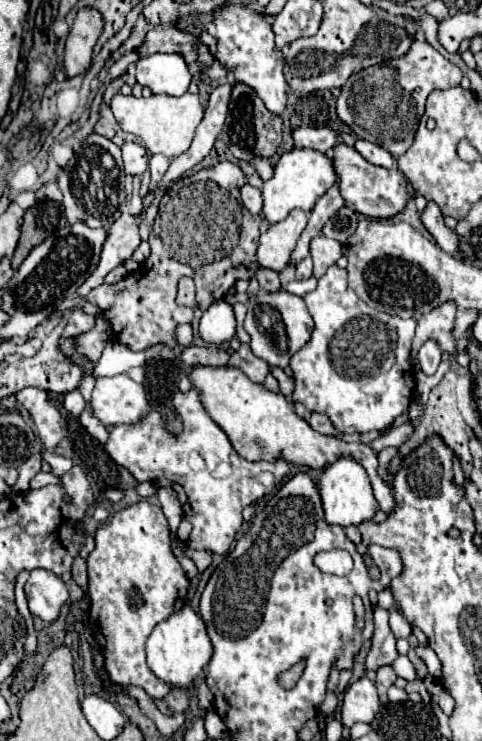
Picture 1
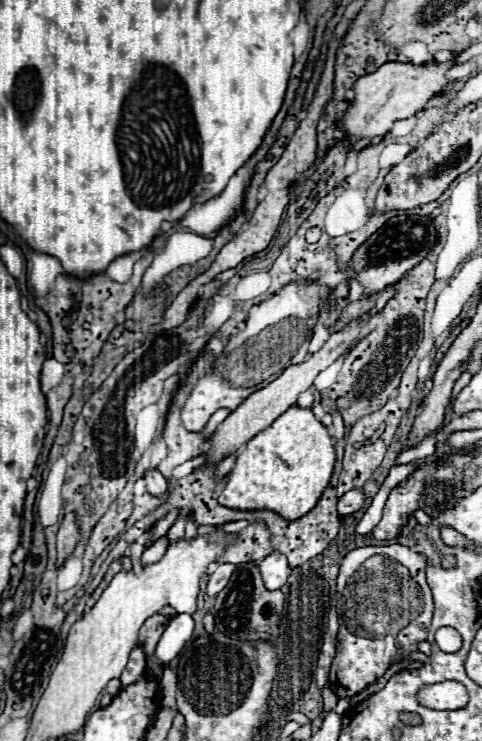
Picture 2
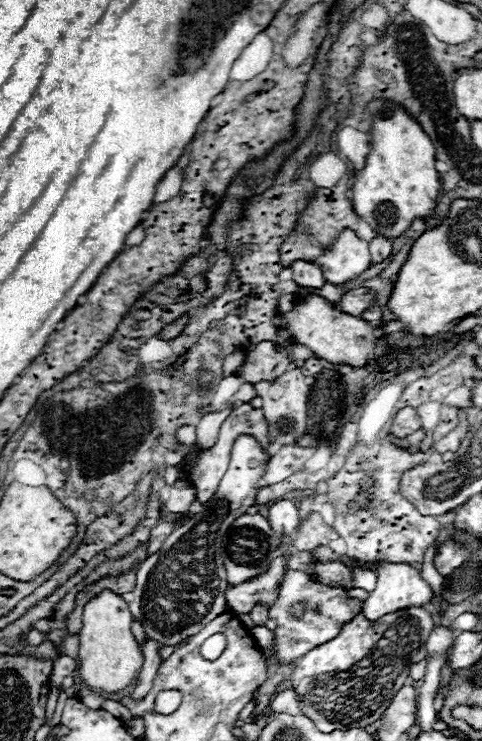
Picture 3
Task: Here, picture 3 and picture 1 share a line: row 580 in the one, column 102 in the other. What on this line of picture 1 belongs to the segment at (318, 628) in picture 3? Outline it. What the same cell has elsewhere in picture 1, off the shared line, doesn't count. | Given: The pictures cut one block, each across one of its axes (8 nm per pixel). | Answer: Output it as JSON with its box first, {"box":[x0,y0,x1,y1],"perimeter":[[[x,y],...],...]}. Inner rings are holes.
{"box":[88,162,262,352],"perimeter":[[[220,162],[212,168],[176,180],[170,190],[164,192],[148,238],[152,252],[144,262],[144,274],[140,276],[138,268],[122,282],[100,284],[88,294],[88,302],[98,306],[102,316],[110,322],[114,340],[134,352],[146,350],[158,342],[174,346],[176,326],[182,322],[192,322],[194,318],[190,308],[176,304],[176,284],[180,276],[194,278],[196,302],[202,310],[206,310],[214,300],[224,298],[236,280],[250,280],[254,276],[258,270],[256,248],[262,218],[250,214],[242,208],[242,204],[234,202],[234,196],[240,196],[240,186],[244,182],[246,176],[236,164]]]}

